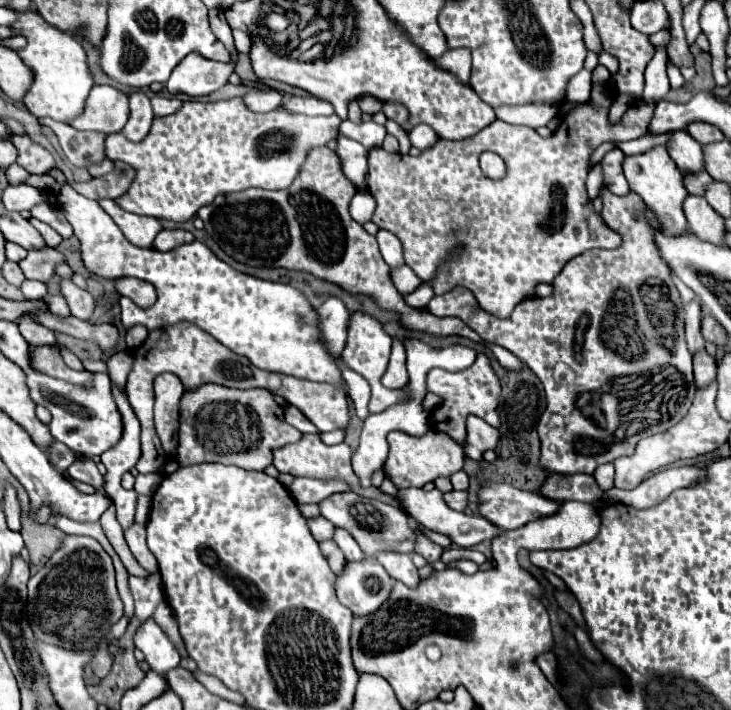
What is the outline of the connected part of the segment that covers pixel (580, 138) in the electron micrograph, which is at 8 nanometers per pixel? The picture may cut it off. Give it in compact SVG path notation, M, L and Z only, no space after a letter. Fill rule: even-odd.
M595 86L589 102L577 104L563 114L561 124L551 138L541 138L533 128L527 126L513 126L495 120L467 142L439 140L437 146L421 152L415 158L373 148L369 152L367 188L377 200L377 208L371 220L379 228L385 228L399 238L405 264L411 266L423 282L431 284L435 294L445 294L451 290L451 286L465 286L473 292L485 312L507 318L517 302L533 296L535 284L551 284L553 278L563 270L565 262L577 254L595 246L617 248L621 244L621 236L601 222L601 216L593 212L593 204L587 198L585 180L589 156L603 142L623 142L643 136L655 104L639 100L637 104L629 106L617 124L609 122L609 106L609 90L605 86ZM483 152L495 152L505 160L507 172L501 180L495 180L495 184L479 168L479 156ZM481 180L489 180L489 186L483 186ZM457 246L463 250L451 256L451 250Z

